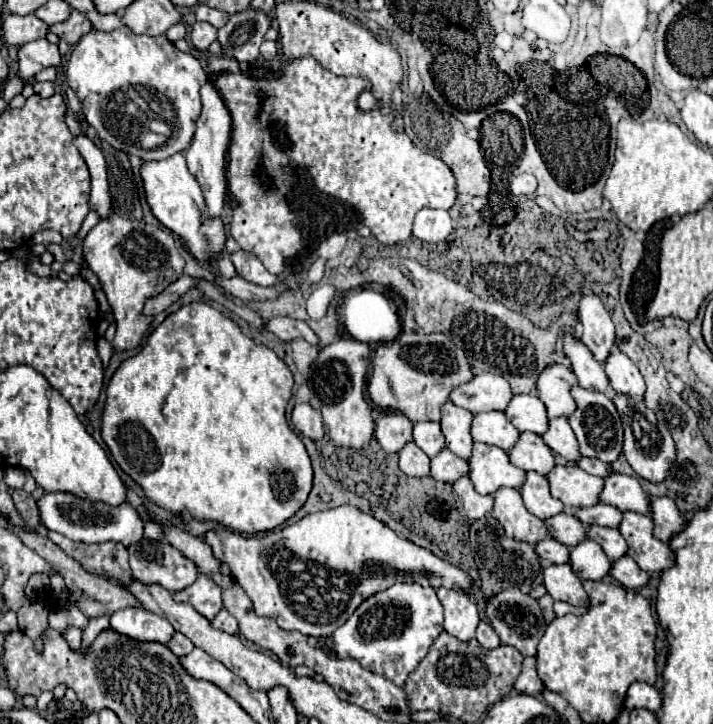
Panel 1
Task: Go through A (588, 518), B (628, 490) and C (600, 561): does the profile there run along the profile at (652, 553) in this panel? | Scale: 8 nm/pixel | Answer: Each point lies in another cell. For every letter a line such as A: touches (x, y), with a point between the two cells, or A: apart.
A: touches (621, 521)
B: touches (636, 512)
C: apart

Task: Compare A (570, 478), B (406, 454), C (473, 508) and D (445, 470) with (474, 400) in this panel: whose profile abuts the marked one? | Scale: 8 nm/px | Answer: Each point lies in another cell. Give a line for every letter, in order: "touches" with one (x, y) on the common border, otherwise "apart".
A: apart
B: apart
C: apart
D: apart

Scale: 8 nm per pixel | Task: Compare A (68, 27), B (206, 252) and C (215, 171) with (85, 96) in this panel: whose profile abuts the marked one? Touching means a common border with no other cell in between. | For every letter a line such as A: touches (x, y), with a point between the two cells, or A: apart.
A: touches (81, 37)
B: touches (164, 159)
C: touches (199, 114)

